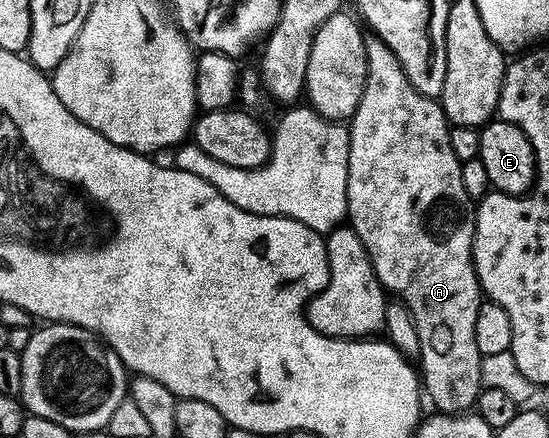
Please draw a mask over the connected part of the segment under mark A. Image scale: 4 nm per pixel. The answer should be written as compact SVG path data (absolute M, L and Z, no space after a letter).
M371 33L365 34L364 48L366 49L366 81L362 89L362 97L356 106L356 112L350 116L350 122L347 124L350 149L348 150L348 176L346 177L346 201L348 202L346 219L358 233L381 287L389 296L395 297L406 305L406 309L414 321L414 329L418 329L418 341L420 342L418 371L422 376L422 387L427 398L428 395L432 398L432 403L436 406L433 408L437 412L445 415L459 415L471 408L468 406L475 401L476 394L482 391L480 382L482 356L478 345L474 345L474 321L478 319L478 309L482 302L480 282L472 264L472 242L474 241L474 221L476 220L474 203L468 198L466 189L462 185L461 162L458 157L454 157L454 149L450 149L450 124L447 117L444 116L439 102L433 96L418 93L418 89L414 89L414 85L410 85L398 57L394 57L392 50L378 36Z

